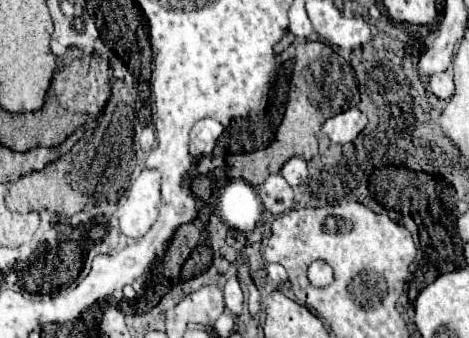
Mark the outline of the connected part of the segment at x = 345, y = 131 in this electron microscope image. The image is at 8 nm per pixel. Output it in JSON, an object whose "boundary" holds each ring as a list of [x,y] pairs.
{"boundary":[[[351,108],[347,112],[341,112],[333,118],[329,118],[323,124],[323,134],[327,134],[333,142],[349,144],[359,136],[359,132],[365,126],[367,126],[367,116],[363,112],[359,112],[357,108]]]}

